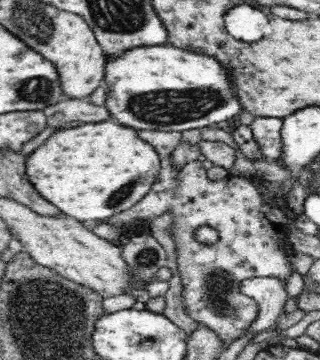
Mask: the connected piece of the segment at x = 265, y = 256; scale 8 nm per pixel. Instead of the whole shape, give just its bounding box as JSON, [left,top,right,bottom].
[84,131,295,342]

